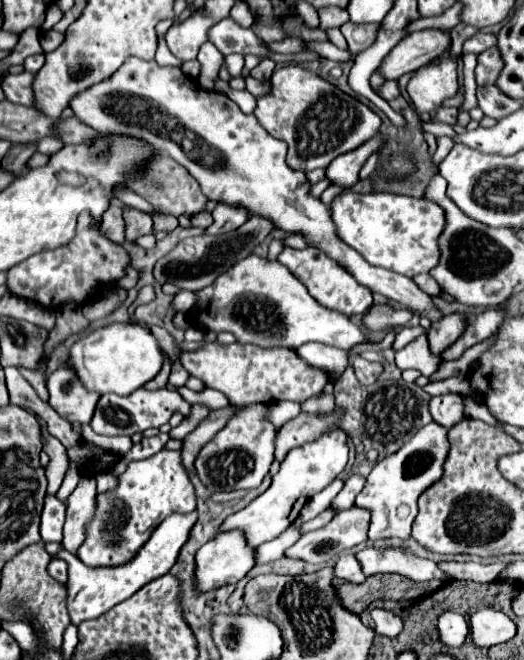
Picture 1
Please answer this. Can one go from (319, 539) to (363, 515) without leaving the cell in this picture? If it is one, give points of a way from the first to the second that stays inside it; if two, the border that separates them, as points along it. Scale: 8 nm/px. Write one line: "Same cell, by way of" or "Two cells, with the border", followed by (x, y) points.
Same cell, by way of (339, 521)

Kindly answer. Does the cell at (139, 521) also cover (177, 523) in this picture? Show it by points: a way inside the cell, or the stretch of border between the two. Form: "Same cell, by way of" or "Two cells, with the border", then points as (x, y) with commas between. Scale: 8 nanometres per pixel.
Two cells, with the border (132, 560), (135, 559), (140, 548), (143, 548), (144, 544), (148, 542), (154, 530), (168, 516), (175, 513), (189, 514), (195, 511)

